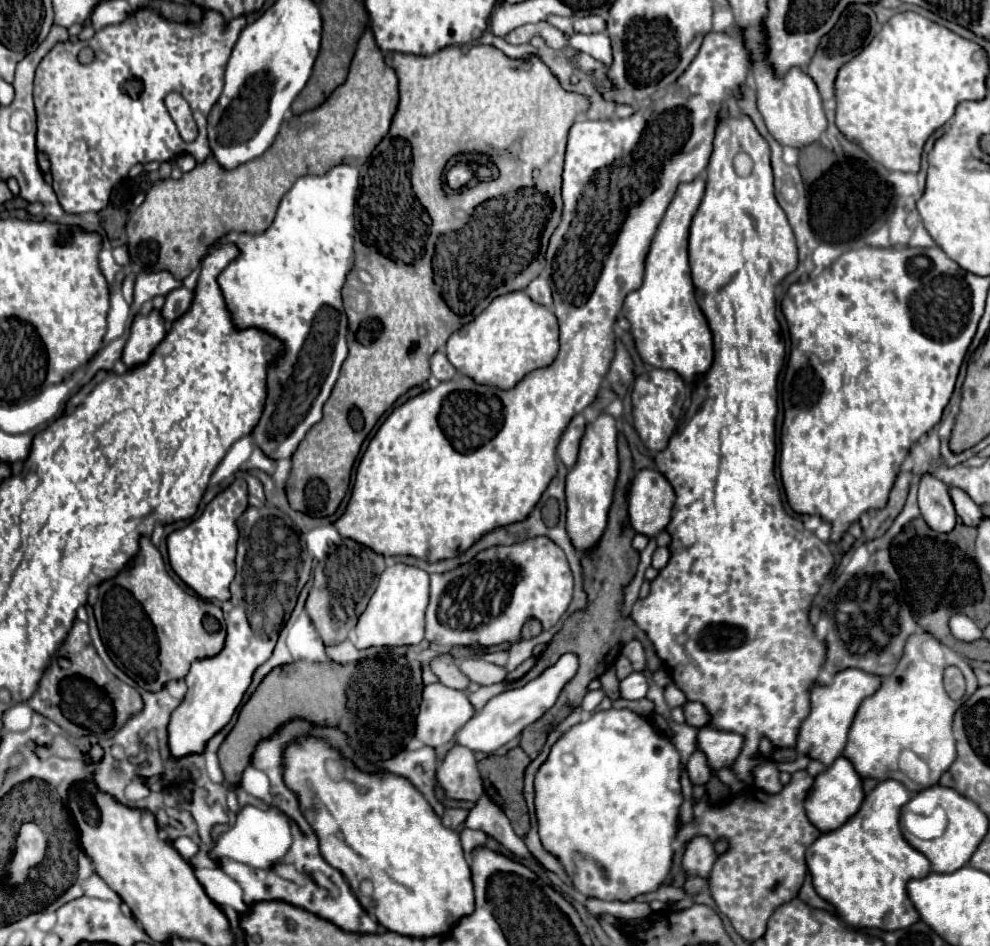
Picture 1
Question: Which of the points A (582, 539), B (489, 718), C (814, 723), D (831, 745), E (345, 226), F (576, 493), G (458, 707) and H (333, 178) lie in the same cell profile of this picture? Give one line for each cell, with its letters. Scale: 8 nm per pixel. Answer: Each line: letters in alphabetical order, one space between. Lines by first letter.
A F
B
C D
E H
G

